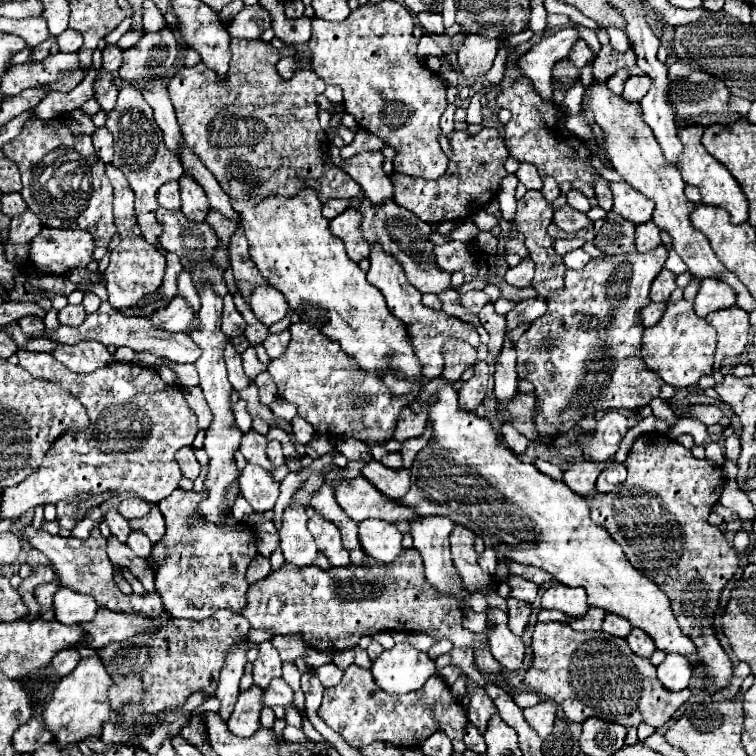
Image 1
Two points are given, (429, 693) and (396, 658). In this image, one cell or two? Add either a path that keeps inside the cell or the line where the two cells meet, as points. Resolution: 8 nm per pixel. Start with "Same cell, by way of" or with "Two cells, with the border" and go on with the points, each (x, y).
Two cells, with the border (371, 670), (378, 688), (393, 695), (407, 694), (414, 690), (419, 690), (428, 681), (430, 676), (437, 673)

